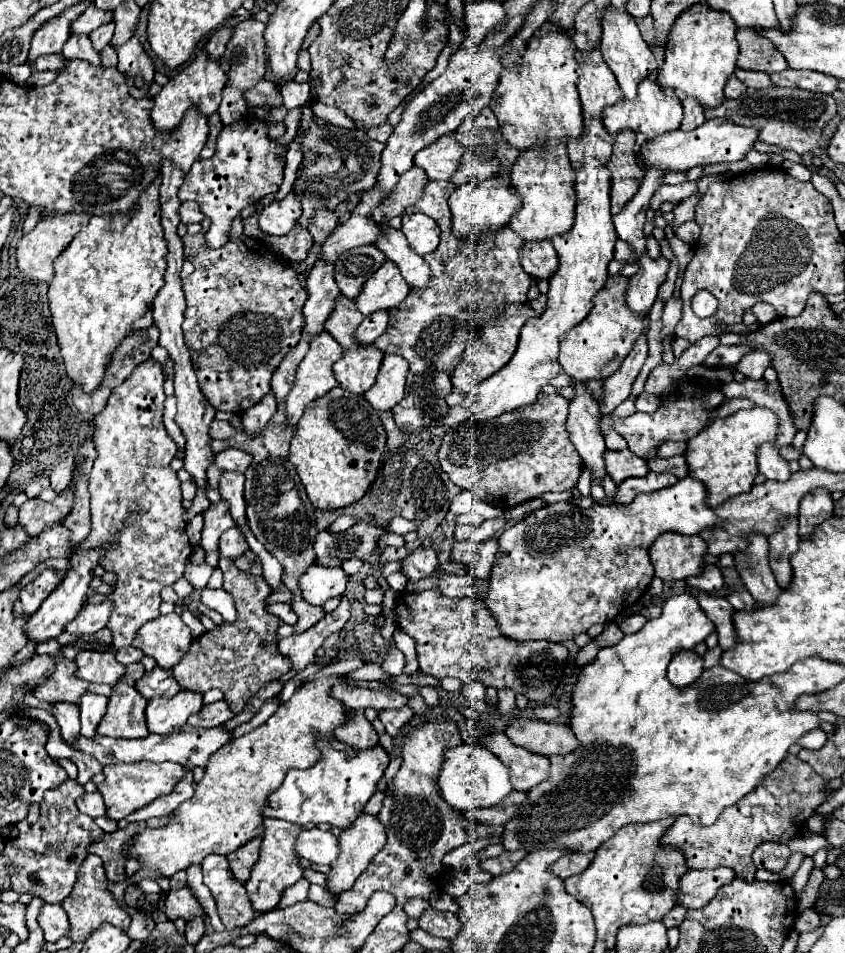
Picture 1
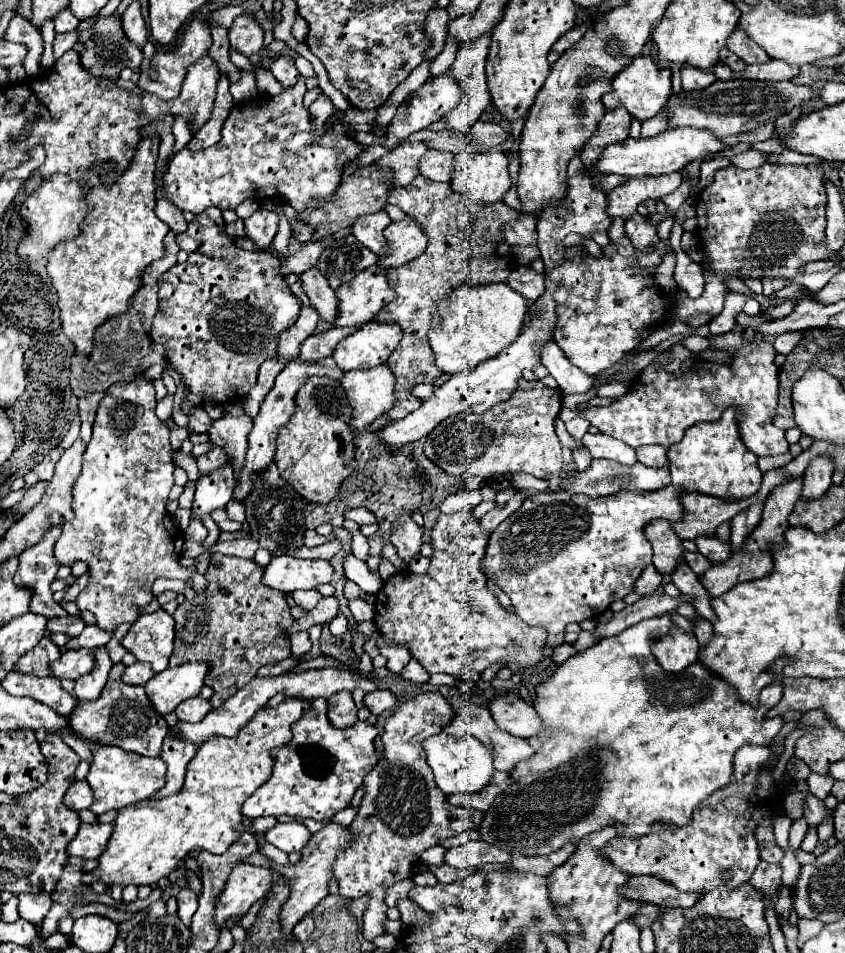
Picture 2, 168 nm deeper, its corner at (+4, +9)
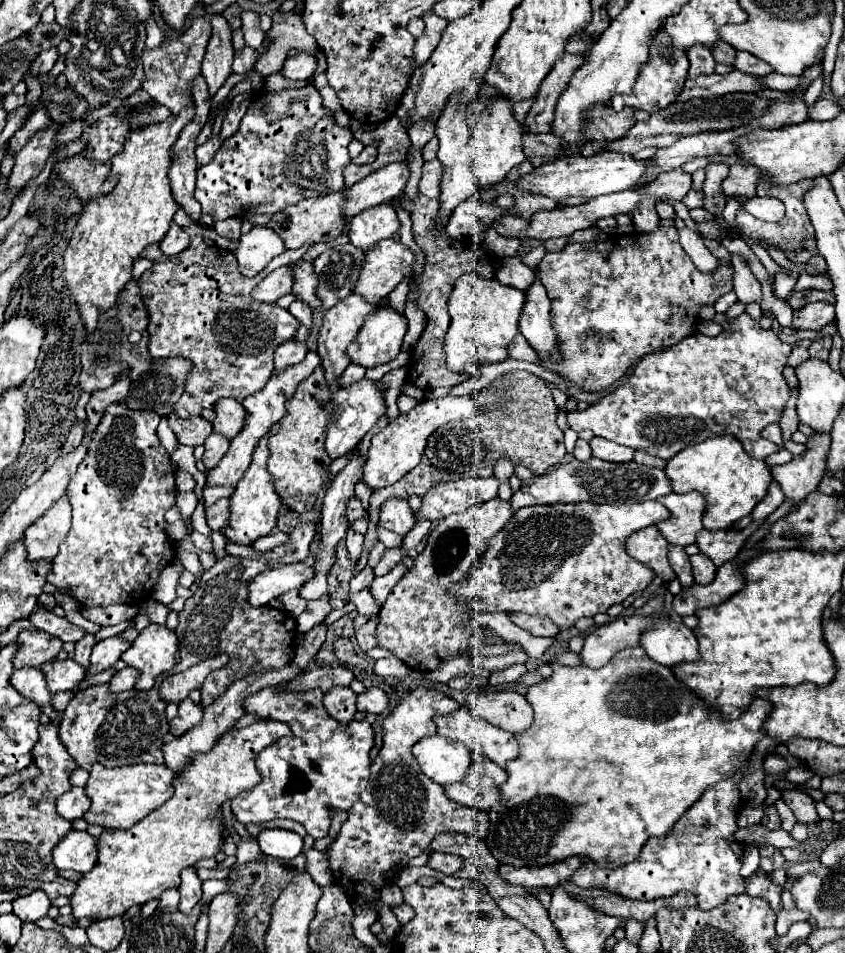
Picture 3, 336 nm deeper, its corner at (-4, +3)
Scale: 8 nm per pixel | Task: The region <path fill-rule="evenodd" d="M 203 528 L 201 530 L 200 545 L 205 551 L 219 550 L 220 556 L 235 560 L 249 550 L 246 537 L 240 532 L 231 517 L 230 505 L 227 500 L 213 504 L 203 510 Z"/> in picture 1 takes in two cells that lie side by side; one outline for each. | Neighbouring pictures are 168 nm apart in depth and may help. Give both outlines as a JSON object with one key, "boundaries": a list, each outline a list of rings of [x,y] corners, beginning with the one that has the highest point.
{"boundaries":[[[[225,499],[216,504],[210,502],[209,507],[202,513],[205,524],[201,530],[200,545],[205,551],[217,550],[221,533],[236,525],[231,517],[229,502]]],[[[238,525],[222,532],[218,544],[220,556],[225,556],[234,561],[235,558],[249,550],[248,542],[245,539],[246,537],[240,532]]]]}

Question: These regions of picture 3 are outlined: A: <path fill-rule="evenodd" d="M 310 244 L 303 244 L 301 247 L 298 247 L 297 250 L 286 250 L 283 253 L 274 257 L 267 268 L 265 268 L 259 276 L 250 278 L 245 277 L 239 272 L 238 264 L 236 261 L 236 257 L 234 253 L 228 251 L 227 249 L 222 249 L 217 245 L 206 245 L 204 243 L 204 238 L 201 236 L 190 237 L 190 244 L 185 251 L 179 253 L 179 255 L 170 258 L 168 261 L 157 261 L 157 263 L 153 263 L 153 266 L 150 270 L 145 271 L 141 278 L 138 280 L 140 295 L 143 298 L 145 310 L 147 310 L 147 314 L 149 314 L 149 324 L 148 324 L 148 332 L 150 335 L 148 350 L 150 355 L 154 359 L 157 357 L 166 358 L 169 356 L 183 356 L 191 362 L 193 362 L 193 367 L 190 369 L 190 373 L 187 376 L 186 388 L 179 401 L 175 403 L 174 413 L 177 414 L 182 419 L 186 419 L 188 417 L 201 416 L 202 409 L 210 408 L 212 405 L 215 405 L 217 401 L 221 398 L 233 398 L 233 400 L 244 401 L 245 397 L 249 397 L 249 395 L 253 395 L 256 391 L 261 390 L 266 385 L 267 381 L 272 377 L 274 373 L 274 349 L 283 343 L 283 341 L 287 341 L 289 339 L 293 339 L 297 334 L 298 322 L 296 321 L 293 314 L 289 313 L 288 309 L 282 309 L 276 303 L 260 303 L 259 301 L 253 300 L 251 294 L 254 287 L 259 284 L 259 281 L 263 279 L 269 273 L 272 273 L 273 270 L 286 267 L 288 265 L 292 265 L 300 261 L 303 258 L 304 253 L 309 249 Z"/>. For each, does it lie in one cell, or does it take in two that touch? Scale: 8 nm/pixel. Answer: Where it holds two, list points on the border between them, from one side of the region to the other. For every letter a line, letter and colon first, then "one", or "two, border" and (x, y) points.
A: one

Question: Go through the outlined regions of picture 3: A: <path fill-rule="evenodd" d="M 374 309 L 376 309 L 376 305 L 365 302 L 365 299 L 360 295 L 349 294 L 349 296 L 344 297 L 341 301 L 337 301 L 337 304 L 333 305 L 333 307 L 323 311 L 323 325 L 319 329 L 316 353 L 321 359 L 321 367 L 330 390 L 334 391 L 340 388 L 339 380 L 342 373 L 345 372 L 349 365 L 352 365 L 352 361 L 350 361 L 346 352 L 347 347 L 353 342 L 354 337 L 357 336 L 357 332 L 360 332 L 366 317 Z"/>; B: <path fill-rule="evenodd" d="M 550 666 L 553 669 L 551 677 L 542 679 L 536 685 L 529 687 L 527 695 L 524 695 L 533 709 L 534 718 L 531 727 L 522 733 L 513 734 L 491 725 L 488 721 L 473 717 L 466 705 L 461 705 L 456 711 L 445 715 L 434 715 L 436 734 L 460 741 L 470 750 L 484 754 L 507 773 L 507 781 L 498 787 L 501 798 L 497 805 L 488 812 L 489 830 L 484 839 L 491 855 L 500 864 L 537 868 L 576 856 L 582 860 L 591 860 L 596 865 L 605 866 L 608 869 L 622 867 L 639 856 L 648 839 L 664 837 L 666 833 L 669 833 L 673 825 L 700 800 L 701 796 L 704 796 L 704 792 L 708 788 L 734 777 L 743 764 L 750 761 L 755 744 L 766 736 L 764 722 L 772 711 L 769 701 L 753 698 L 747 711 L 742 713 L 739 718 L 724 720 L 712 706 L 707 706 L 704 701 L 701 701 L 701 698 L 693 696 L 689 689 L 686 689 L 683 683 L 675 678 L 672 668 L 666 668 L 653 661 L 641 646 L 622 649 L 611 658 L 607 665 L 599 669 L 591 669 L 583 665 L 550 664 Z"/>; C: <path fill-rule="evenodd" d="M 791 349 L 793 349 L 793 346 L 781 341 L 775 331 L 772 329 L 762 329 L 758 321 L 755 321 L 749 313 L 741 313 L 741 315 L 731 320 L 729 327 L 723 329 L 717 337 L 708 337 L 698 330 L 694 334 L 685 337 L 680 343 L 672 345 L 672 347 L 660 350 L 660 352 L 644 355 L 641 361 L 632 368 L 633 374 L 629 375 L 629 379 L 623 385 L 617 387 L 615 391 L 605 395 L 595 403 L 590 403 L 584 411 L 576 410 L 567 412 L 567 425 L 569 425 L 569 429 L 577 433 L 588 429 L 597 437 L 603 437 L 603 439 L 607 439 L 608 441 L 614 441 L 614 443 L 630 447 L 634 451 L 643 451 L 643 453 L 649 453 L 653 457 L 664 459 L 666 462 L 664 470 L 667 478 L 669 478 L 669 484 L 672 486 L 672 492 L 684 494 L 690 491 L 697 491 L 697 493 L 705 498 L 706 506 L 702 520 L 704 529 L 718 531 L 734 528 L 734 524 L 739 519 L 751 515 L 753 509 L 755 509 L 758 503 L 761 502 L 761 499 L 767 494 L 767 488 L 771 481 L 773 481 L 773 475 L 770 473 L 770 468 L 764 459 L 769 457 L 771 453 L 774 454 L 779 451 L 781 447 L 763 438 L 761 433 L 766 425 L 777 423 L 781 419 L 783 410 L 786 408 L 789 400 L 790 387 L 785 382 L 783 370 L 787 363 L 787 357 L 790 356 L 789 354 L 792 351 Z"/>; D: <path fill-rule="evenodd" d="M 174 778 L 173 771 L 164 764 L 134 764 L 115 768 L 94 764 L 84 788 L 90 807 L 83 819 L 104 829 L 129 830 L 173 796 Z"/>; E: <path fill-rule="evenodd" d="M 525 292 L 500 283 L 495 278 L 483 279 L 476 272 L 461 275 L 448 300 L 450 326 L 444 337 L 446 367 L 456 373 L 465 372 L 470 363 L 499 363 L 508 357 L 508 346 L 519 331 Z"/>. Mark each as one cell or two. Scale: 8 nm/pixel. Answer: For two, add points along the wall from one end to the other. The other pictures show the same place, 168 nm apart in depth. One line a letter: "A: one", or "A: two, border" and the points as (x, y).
A: one
B: two, border (514, 734), (519, 746), (519, 752), (504, 766), (504, 769)
C: two, border (763, 460), (746, 453), (731, 434), (718, 434), (685, 446), (666, 462)
D: one
E: one

